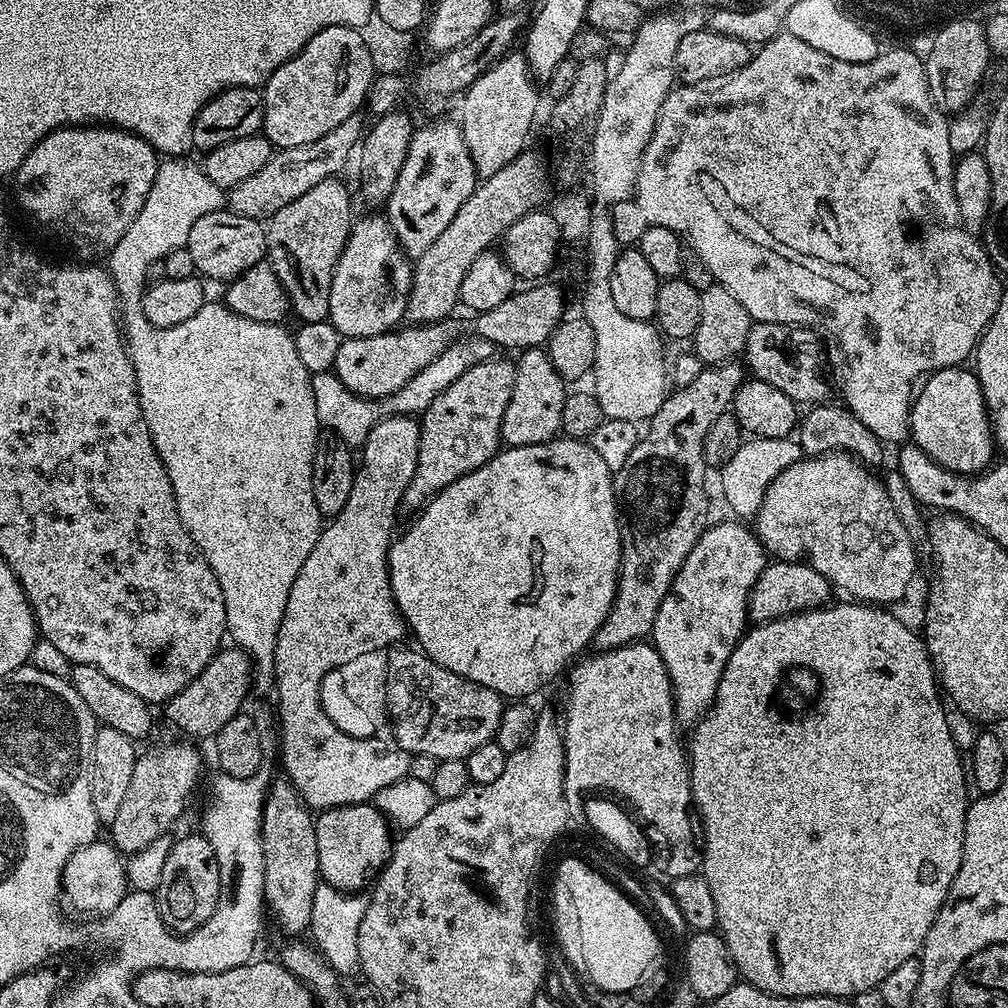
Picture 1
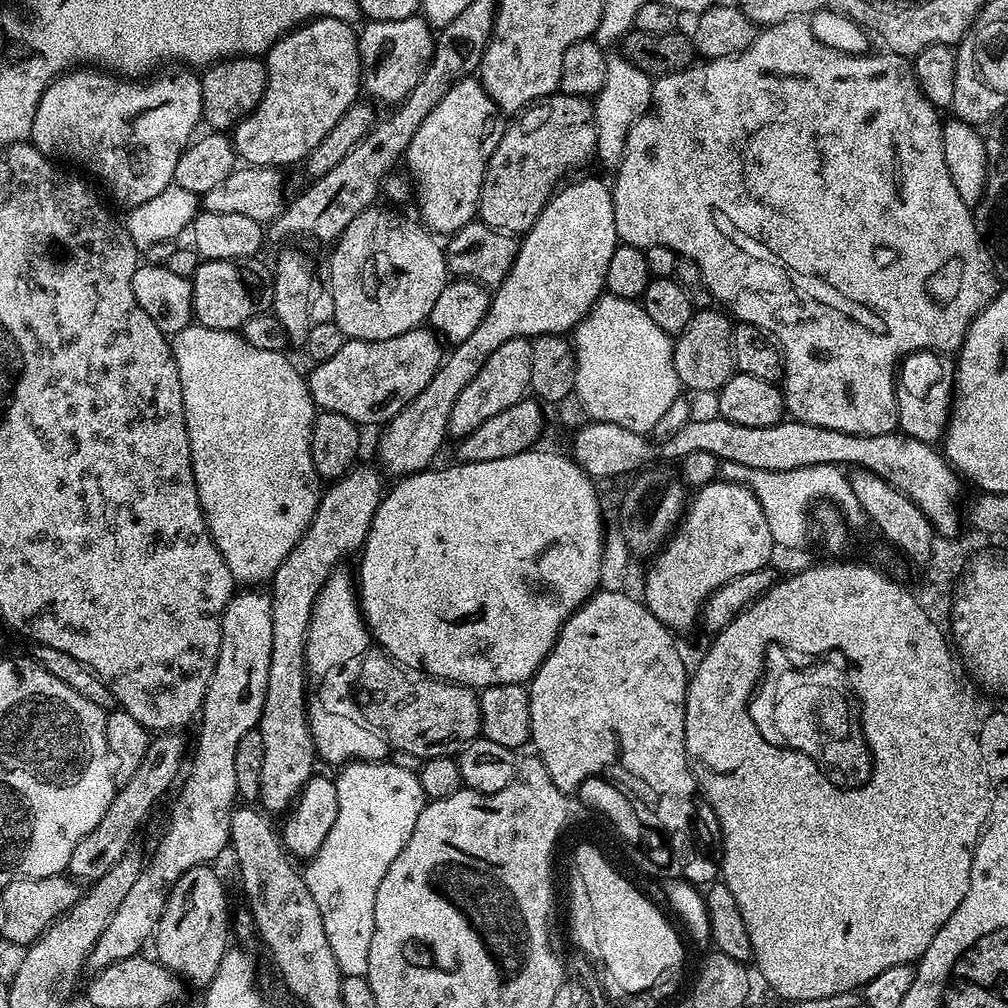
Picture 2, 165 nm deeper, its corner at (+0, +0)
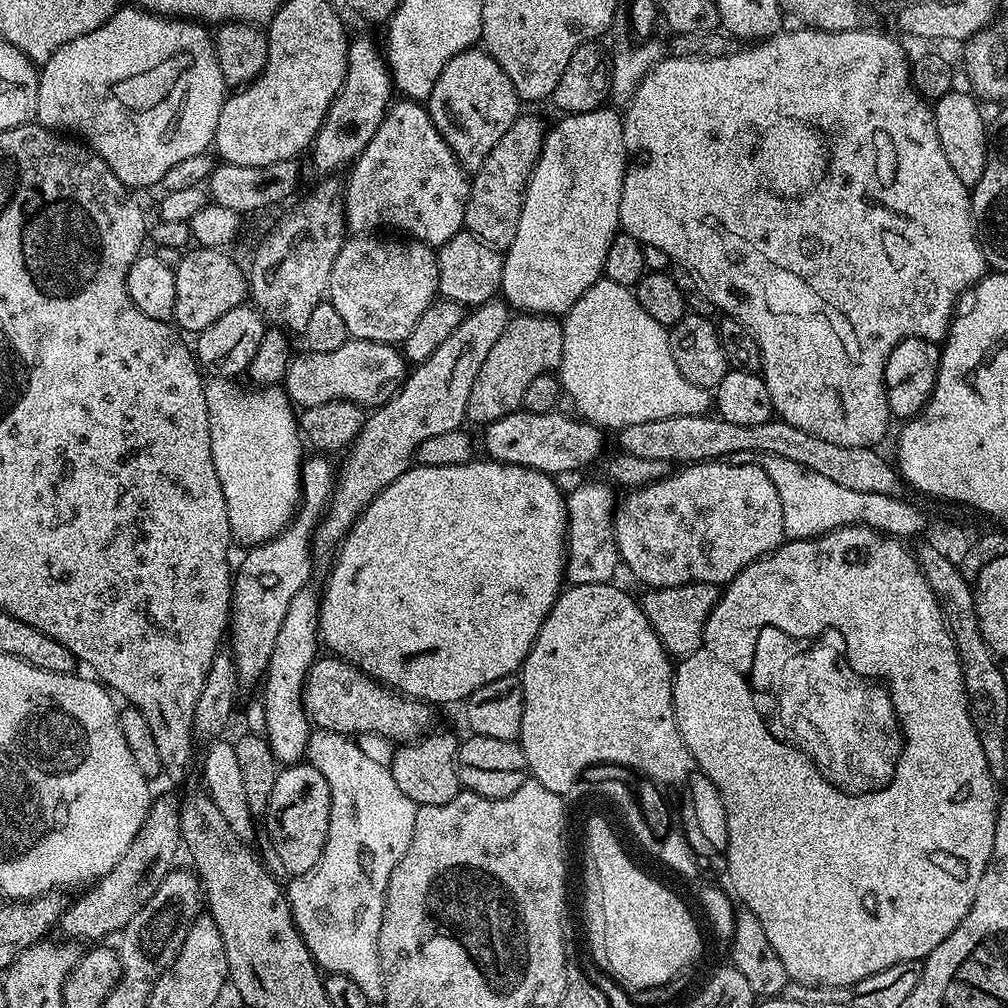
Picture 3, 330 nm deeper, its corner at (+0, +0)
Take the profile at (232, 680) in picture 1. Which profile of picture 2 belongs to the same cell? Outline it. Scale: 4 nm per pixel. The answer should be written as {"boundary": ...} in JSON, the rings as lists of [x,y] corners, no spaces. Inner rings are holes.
{"boundary":[[[179,731],[162,732],[153,735],[148,741],[146,758],[142,758],[142,766],[128,780],[119,785],[116,797],[110,802],[102,822],[90,834],[86,834],[74,846],[74,854],[70,854],[67,875],[77,882],[95,882],[102,879],[110,866],[129,853],[128,846],[136,831],[148,816],[148,811],[156,804],[156,799],[171,786],[181,775],[180,763],[184,760],[184,740]]]}

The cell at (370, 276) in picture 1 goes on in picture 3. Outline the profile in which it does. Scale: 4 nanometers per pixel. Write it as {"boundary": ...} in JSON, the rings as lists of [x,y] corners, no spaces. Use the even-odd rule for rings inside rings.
{"boundary":[[[354,236],[345,241],[331,267],[327,297],[346,324],[353,339],[378,341],[391,345],[403,343],[413,332],[418,318],[437,297],[437,253],[431,245],[420,241],[394,242],[382,240],[379,236]]]}

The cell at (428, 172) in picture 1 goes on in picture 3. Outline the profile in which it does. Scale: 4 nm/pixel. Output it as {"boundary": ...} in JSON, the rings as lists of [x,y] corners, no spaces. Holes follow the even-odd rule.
{"boundary":[[[473,46],[446,62],[442,74],[438,74],[438,82],[434,82],[434,90],[428,95],[426,107],[438,134],[452,147],[456,161],[465,172],[474,174],[486,154],[498,146],[498,138],[502,138],[521,115],[522,101],[510,78],[506,78],[506,70],[502,70],[483,47]]]}

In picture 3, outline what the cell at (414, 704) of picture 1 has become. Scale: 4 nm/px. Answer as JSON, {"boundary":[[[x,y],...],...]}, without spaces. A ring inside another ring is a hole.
{"boundary":[[[331,654],[321,655],[312,663],[304,683],[304,713],[309,721],[315,727],[334,730],[343,736],[355,737],[362,732],[377,732],[397,745],[406,744],[419,740],[433,727],[432,712],[434,712],[433,705],[426,704],[422,700],[413,700],[411,696],[401,696],[399,692],[394,692],[367,676],[356,665]]]}

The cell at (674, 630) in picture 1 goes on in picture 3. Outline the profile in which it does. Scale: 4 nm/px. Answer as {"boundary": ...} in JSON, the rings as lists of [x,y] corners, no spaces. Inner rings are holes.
{"boundary":[[[723,459],[709,460],[702,464],[689,464],[681,467],[679,470],[673,471],[671,475],[666,476],[662,480],[656,480],[644,487],[633,487],[628,497],[625,500],[621,499],[615,506],[615,520],[613,522],[613,534],[617,540],[617,550],[620,551],[620,559],[627,566],[638,579],[644,583],[644,586],[648,588],[669,588],[670,586],[682,586],[683,584],[693,584],[694,582],[710,582],[711,584],[718,584],[721,586],[727,585],[728,581],[736,577],[739,572],[742,571],[746,566],[750,566],[755,560],[760,560],[764,556],[770,555],[775,548],[779,548],[781,544],[785,543],[786,537],[784,535],[784,523],[782,522],[782,498],[778,498],[778,490],[774,490],[774,482],[770,482],[770,474],[766,474],[766,470],[762,470],[754,462],[748,462],[748,464],[732,464],[736,462],[725,462]]]}

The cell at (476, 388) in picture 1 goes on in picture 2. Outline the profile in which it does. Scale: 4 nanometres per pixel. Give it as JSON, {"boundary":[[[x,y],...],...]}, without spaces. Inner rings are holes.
{"boundary":[[[527,339],[502,342],[502,346],[498,346],[498,350],[494,350],[494,354],[490,354],[486,366],[482,366],[482,370],[478,370],[478,374],[474,374],[474,378],[462,390],[462,394],[458,394],[458,398],[454,402],[454,410],[450,410],[448,415],[449,433],[453,437],[456,435],[456,438],[469,436],[474,430],[478,430],[478,426],[482,426],[482,422],[494,418],[494,414],[525,399],[532,386],[531,357],[532,345]]]}

